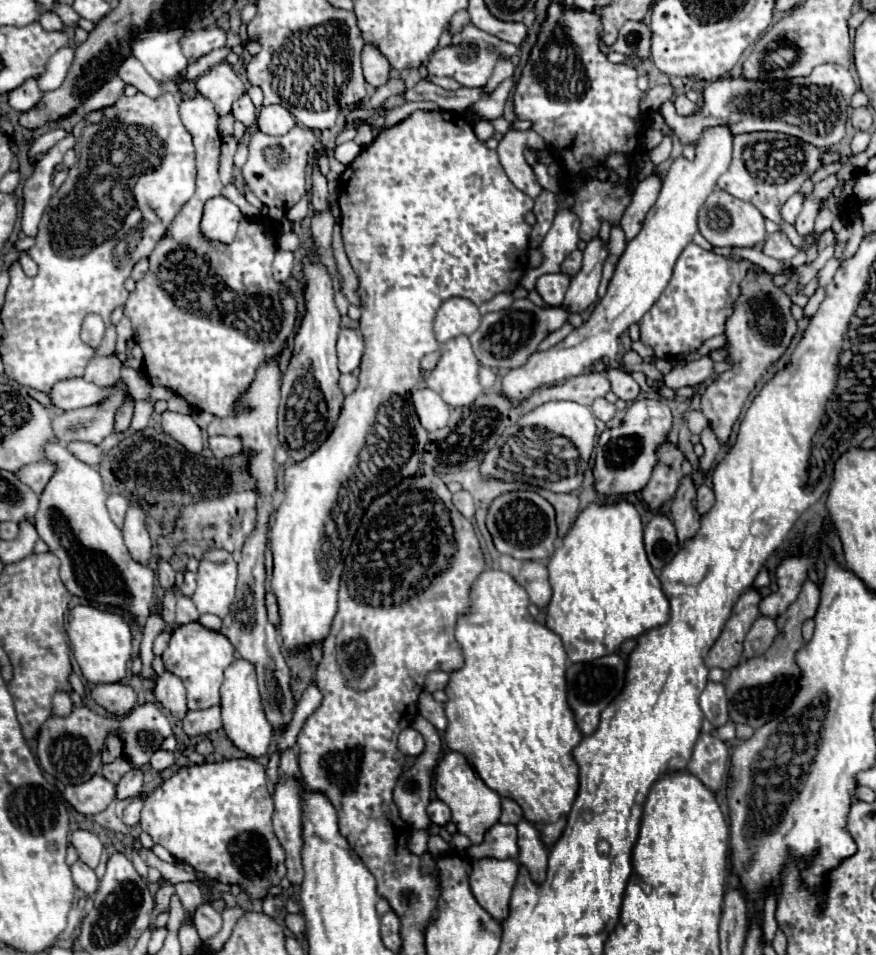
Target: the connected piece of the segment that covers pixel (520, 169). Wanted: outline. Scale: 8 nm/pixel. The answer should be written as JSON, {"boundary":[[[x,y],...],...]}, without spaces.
{"boundary":[[[510,130],[498,144],[498,156],[512,184],[530,198],[536,198],[542,192],[542,186],[538,184],[530,164],[524,158],[524,150],[530,143],[545,143],[545,147],[548,146],[544,138],[534,130]]]}

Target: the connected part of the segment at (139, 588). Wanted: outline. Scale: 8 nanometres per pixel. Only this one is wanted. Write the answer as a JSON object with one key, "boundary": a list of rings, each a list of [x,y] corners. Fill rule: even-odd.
{"boundary":[[[46,442],[46,460],[56,466],[48,480],[40,508],[36,512],[36,530],[40,538],[60,558],[60,578],[70,594],[94,606],[110,606],[114,610],[128,610],[138,624],[144,626],[150,614],[154,572],[148,566],[136,564],[124,544],[120,528],[110,520],[106,510],[106,490],[94,466],[78,460],[66,446]]]}

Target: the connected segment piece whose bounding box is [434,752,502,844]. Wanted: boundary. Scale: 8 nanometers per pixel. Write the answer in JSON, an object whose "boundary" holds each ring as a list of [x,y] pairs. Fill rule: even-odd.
{"boundary":[[[448,752],[440,760],[440,764],[436,766],[434,790],[438,798],[450,806],[452,822],[458,826],[458,832],[468,836],[472,844],[480,844],[484,840],[486,830],[492,828],[502,814],[500,796],[494,790],[490,790],[478,774],[474,778],[474,768],[466,762],[466,758],[460,752]]]}

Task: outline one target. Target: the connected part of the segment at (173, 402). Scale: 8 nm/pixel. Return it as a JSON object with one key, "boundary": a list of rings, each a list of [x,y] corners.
{"boundary":[[[172,396],[172,398],[166,400],[166,402],[168,402],[168,410],[170,410],[170,412],[180,412],[180,414],[190,414],[190,412],[192,412],[190,404],[188,404],[182,396]]]}

